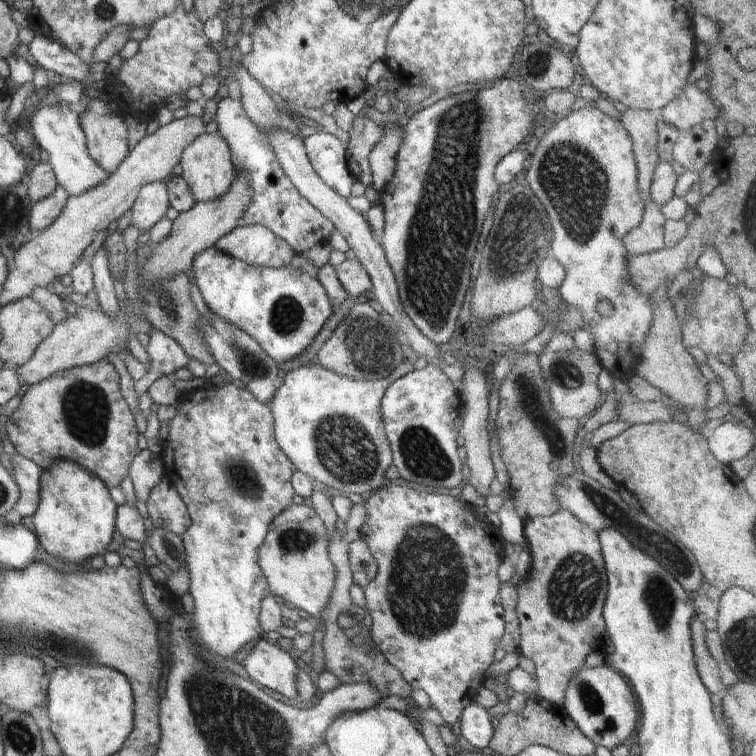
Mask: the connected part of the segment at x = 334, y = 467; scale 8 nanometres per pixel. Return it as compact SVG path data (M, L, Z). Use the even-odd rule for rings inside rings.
M311 363L288 372L270 403L274 418L274 438L278 447L290 458L296 471L308 474L312 480L330 487L332 493L344 496L359 494L366 498L380 489L388 466L393 464L380 412L382 396L388 386L386 378L374 381L354 380Z

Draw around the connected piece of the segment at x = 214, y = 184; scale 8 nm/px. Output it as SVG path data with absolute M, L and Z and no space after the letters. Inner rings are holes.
M209 129L207 133L198 136L194 142L182 150L180 166L183 170L181 178L186 180L196 203L218 200L220 196L224 196L237 175L226 140L220 136L218 131L214 132Z

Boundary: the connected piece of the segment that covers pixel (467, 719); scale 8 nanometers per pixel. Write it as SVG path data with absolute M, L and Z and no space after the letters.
M476 703L466 706L460 714L462 736L479 751L487 747L492 738L493 727L490 723L490 716L486 709Z

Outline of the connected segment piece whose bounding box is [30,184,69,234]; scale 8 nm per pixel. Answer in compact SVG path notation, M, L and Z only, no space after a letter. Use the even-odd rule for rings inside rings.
M57 184L56 190L48 198L42 198L42 200L34 202L30 216L32 234L40 230L46 230L58 218L68 198L68 192L60 184Z

